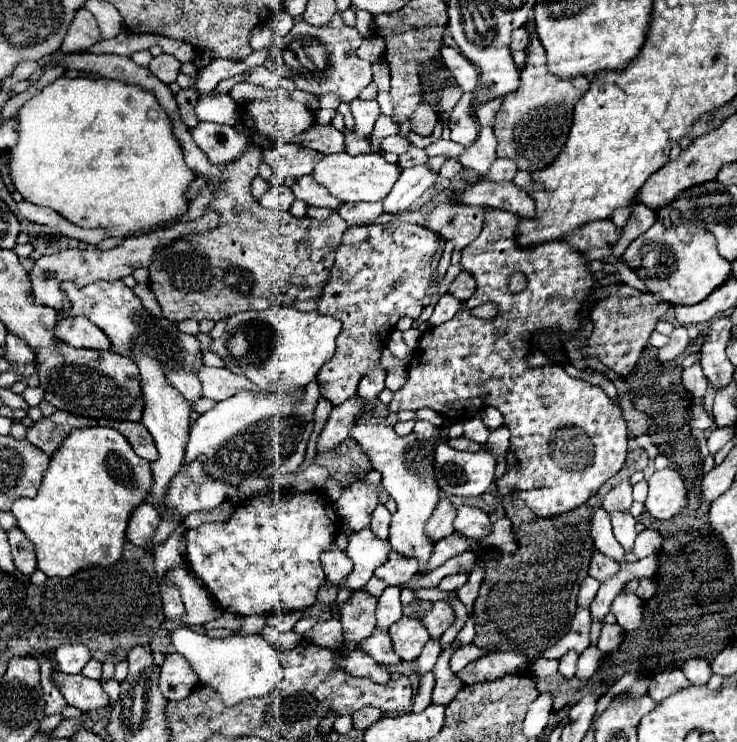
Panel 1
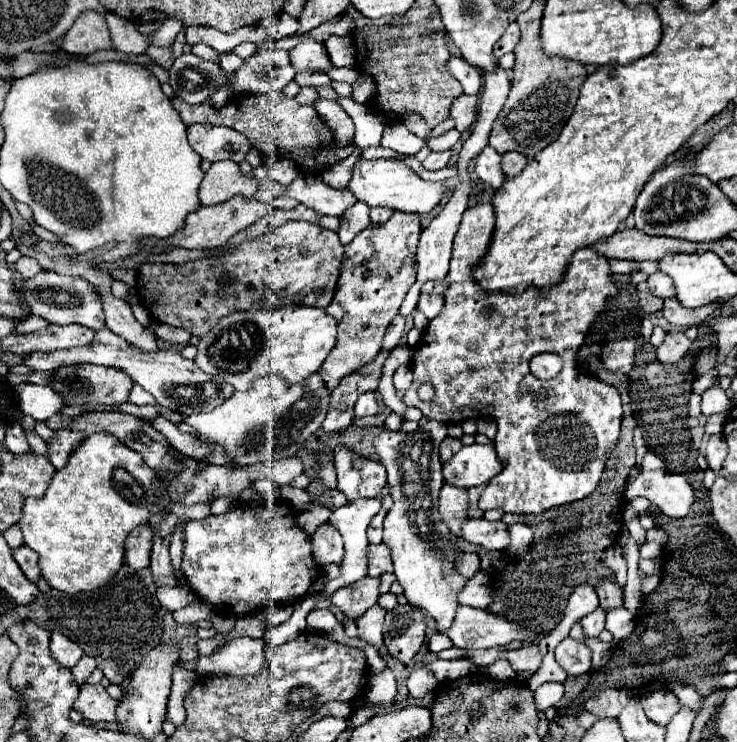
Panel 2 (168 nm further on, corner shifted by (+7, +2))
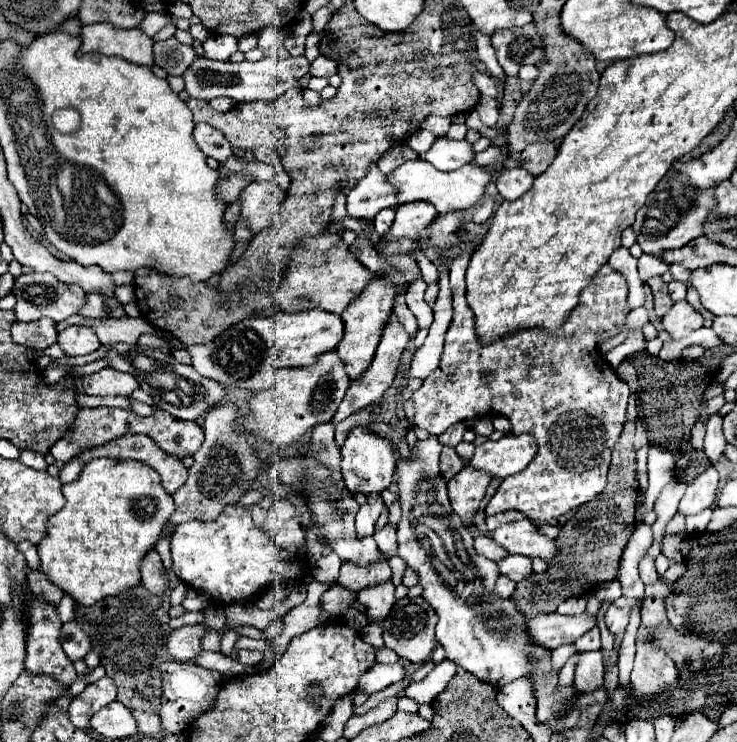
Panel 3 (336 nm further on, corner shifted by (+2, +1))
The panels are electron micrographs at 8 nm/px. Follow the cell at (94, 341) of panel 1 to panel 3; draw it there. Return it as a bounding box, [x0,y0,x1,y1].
[57,326,101,356]

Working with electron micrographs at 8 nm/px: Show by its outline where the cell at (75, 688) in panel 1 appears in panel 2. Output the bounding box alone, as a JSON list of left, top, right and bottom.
[74,685,116,723]

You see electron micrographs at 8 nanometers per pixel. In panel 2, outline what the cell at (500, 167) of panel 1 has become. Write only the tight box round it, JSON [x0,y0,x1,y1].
[502,151,528,177]

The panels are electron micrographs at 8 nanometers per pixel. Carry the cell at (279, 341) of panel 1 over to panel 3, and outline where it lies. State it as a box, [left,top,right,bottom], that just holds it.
[187,308,341,392]

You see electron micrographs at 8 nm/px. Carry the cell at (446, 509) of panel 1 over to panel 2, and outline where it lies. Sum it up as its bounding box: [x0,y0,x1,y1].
[438,483,468,537]

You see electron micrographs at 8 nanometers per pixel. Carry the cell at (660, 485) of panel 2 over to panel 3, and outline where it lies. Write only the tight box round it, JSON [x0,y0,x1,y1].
[679,466,719,516]

